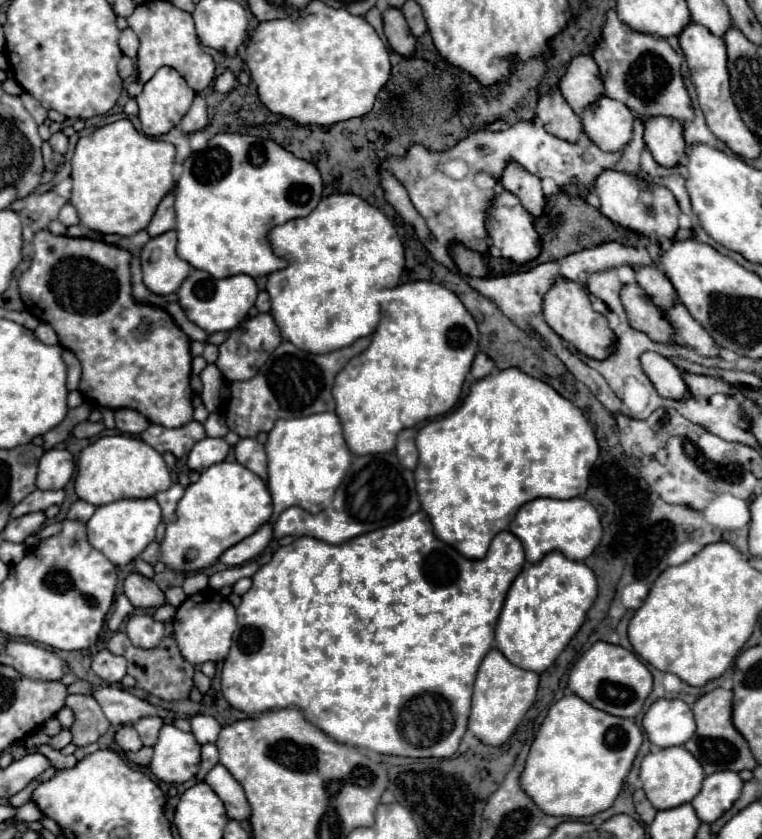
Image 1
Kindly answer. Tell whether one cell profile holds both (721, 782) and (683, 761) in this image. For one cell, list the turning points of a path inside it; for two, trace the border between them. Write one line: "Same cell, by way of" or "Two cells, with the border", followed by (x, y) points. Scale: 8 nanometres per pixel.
Two cells, with the border (691, 803), (694, 797), (702, 790), (702, 783), (707, 776)

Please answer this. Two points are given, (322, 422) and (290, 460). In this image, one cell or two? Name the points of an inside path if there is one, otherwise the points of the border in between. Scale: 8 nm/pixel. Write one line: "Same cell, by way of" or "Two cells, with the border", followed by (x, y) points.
Same cell, by way of (310, 424), (288, 439), (283, 454)

